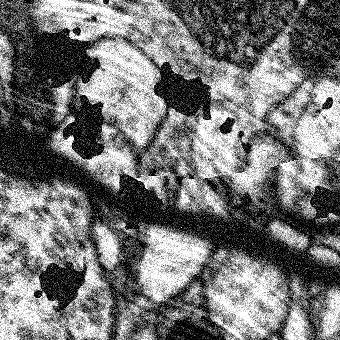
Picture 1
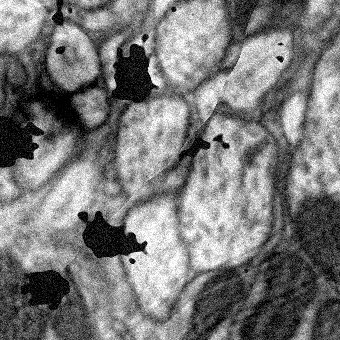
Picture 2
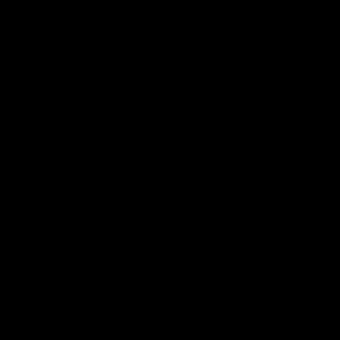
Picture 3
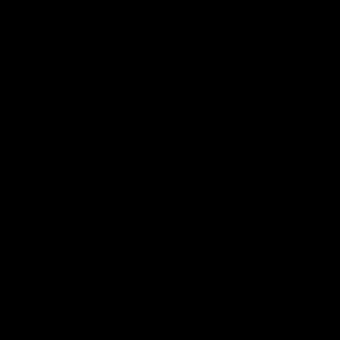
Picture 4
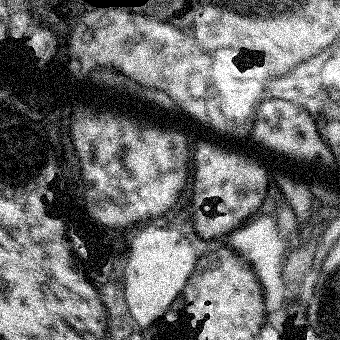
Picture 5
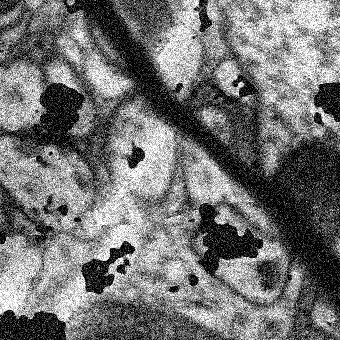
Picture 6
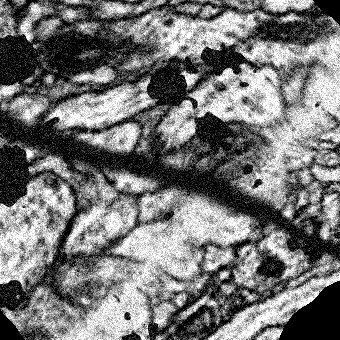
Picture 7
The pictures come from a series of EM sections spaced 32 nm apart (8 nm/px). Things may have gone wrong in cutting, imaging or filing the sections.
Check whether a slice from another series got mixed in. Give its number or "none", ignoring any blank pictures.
7

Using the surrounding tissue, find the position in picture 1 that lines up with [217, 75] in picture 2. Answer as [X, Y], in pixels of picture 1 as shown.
[201, 265]

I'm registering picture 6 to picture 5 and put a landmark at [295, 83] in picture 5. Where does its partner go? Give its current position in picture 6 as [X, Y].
[65, 254]

